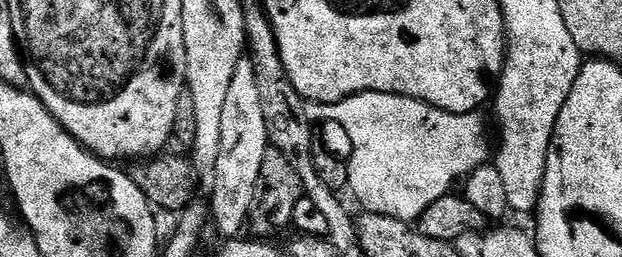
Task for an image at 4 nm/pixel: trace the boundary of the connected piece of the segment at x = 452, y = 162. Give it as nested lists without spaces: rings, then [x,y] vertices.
[[[367,91],[341,103],[308,103],[306,117],[337,123],[352,142],[348,186],[365,212],[419,220],[436,201],[490,159],[483,114],[446,113],[417,99]]]

